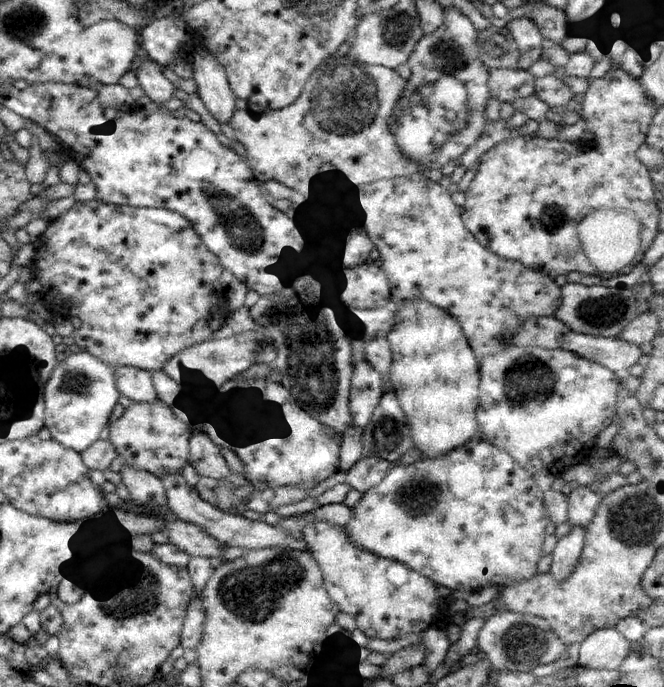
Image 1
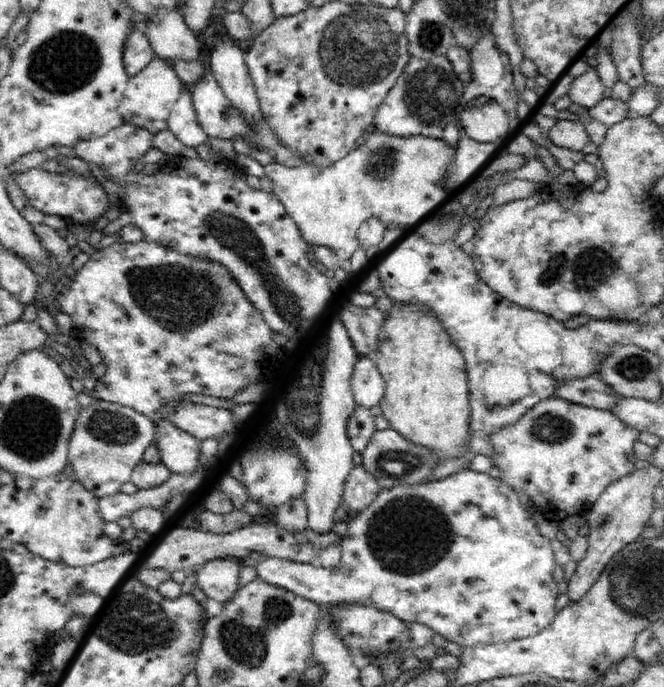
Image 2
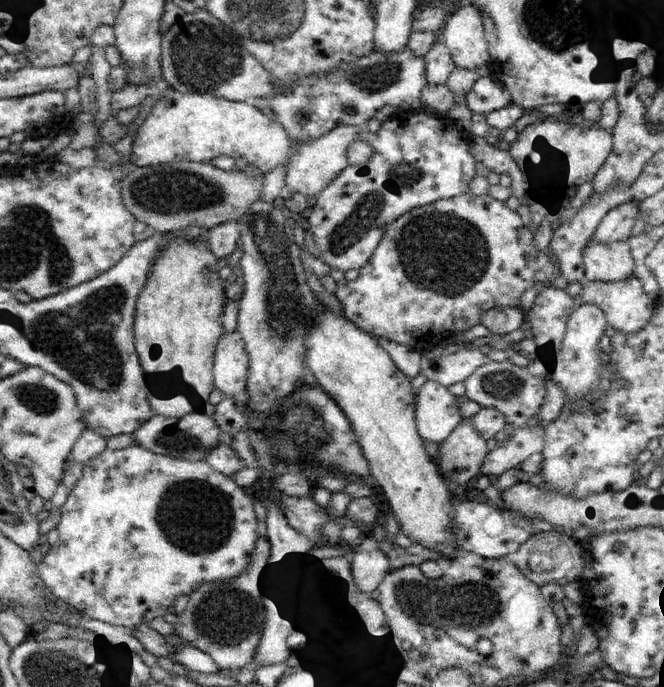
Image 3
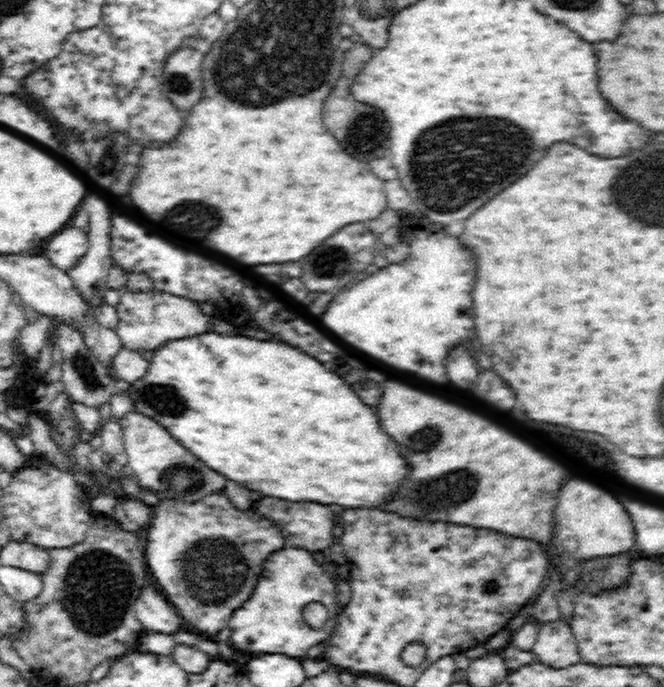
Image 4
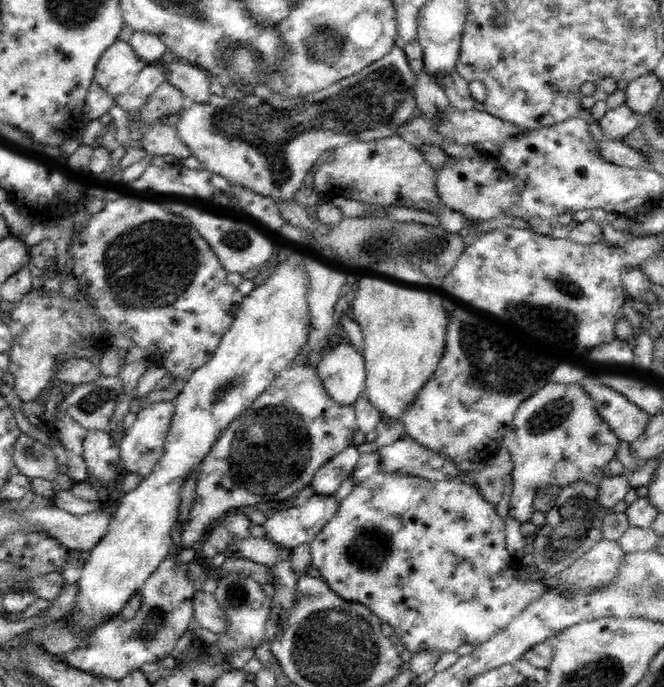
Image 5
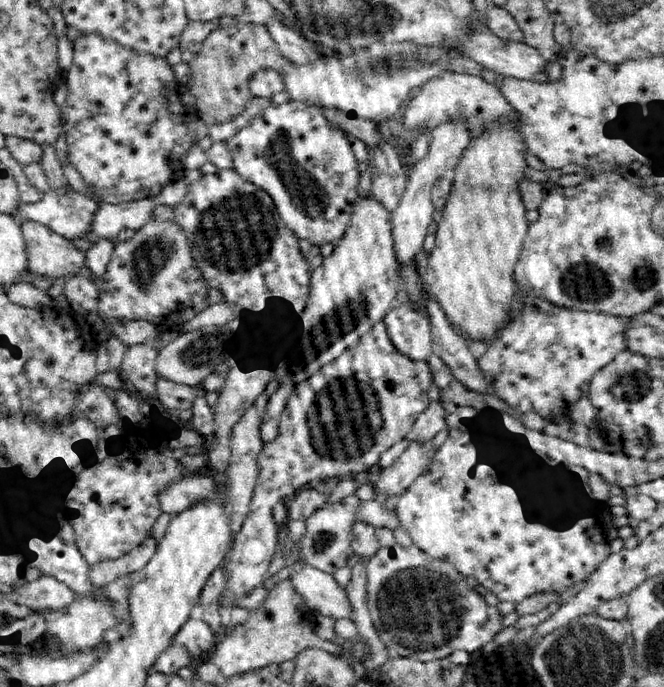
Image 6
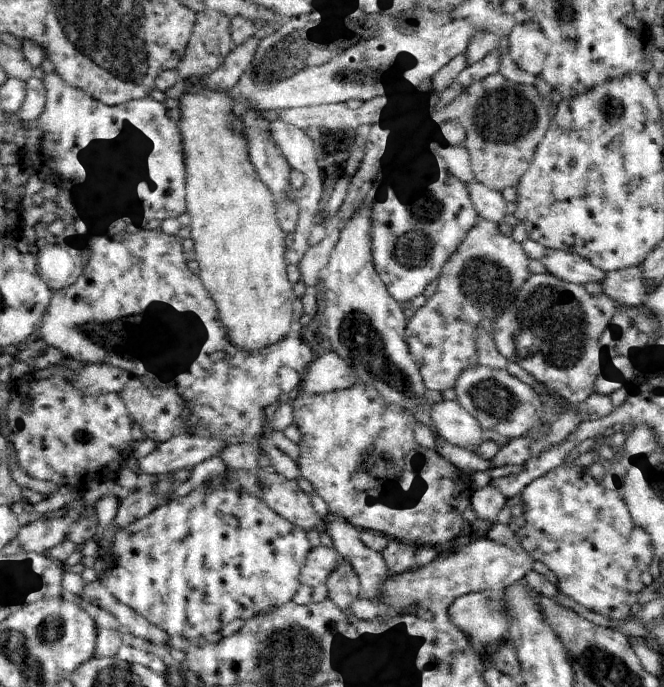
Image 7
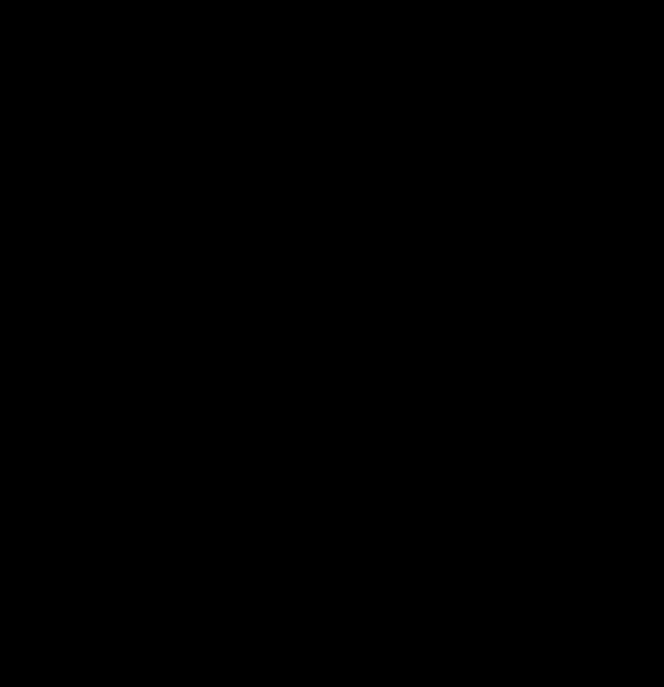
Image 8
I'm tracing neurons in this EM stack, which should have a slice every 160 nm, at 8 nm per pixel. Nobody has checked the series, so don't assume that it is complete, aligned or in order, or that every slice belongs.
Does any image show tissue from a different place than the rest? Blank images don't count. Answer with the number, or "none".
4

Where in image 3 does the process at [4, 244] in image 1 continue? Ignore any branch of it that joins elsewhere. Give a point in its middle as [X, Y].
[617, 224]

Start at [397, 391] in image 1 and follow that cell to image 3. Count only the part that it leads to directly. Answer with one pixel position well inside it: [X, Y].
[179, 318]

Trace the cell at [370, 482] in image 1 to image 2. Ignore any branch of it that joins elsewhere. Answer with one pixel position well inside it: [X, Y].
[358, 488]

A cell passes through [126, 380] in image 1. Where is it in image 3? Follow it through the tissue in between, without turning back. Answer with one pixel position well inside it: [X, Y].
[438, 410]

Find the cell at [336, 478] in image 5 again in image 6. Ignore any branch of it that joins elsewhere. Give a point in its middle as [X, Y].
[432, 420]

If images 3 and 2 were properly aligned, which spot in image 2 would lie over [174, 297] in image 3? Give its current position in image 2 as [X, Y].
[426, 320]

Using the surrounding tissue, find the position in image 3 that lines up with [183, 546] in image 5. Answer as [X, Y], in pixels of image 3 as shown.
[389, 525]

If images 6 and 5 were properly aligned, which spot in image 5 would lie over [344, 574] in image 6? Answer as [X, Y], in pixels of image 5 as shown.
[254, 616]

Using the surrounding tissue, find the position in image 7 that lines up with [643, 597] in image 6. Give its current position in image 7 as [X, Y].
[66, 640]

